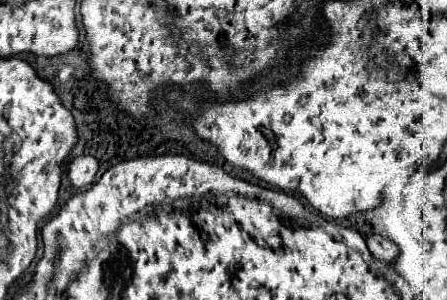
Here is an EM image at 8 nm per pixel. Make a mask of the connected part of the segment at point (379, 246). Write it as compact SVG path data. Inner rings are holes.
M371 234L371 236L365 238L365 242L367 242L369 252L371 252L375 258L379 258L379 260L383 260L383 262L387 262L387 264L391 264L391 262L395 260L395 256L397 256L397 246L395 246L391 240L387 240L387 238L379 236L379 234Z

